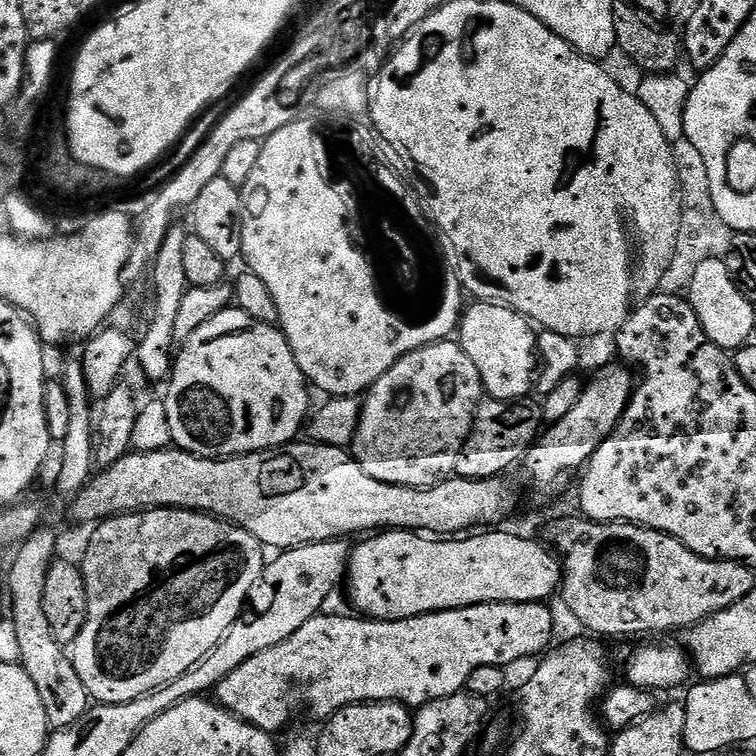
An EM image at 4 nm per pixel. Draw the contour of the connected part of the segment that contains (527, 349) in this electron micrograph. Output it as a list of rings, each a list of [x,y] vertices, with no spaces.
[[[476,302],[476,304],[463,313],[459,321],[460,332],[464,335],[462,347],[474,358],[478,370],[484,379],[485,393],[494,400],[511,400],[520,402],[531,388],[534,388],[534,381],[538,376],[538,332],[531,320],[527,316],[516,311],[507,303],[484,304],[488,302]]]

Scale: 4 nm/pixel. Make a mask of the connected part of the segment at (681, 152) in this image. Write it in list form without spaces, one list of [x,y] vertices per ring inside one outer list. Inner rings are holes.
[[[685,138],[673,143],[673,156],[680,176],[681,195],[684,198],[684,216],[681,220],[675,257],[667,268],[667,273],[660,279],[659,291],[666,296],[685,295],[693,284],[698,266],[706,261],[729,257],[735,247],[736,237],[714,204],[706,160],[699,149]]]

